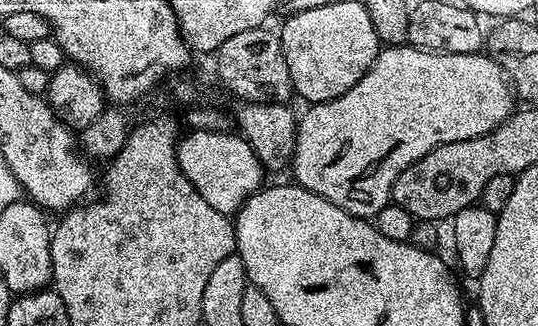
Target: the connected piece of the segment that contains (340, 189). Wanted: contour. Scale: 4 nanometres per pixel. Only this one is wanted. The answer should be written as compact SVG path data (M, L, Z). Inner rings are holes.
M406 44L388 45L386 48L380 49L374 64L369 68L369 72L365 72L365 76L361 76L361 80L357 80L357 84L353 84L353 88L349 88L349 92L345 92L328 102L316 102L308 105L307 111L298 115L295 128L295 151L291 157L289 170L290 173L295 173L294 181L309 192L337 204L337 208L341 208L353 216L371 220L374 219L377 212L381 212L381 208L389 205L393 184L397 180L397 176L401 176L401 172L405 172L405 168L409 168L409 164L421 160L429 152L433 152L433 148L437 148L441 144L453 144L457 140L473 140L477 136L485 136L490 130L501 125L506 118L511 117L513 113L511 98L513 99L513 90L507 81L506 74L486 53L434 54L428 50L418 50L416 46Z

